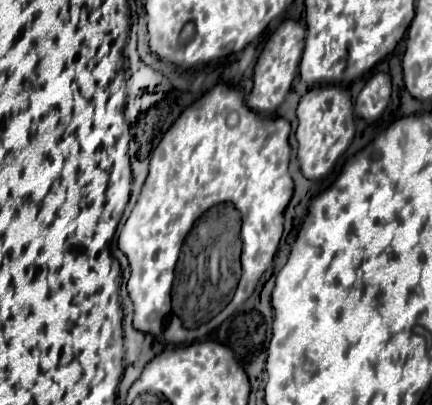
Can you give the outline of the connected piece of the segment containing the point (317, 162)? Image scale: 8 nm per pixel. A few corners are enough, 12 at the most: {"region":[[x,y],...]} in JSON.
{"region":[[318,86],[298,106],[298,160],[324,178],[354,138],[340,86]]}

